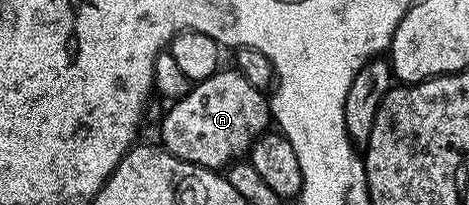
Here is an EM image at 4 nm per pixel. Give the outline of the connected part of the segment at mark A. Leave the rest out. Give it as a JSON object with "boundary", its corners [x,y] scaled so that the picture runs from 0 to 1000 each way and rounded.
{"boundary":[[[469,332],[443,390],[412,405],[401,468],[377,483],[345,576],[343,707],[367,761],[401,780],[401,800],[471,834],[495,780],[531,756],[550,659],[578,610],[574,473],[546,410],[520,390],[505,332]]]}

